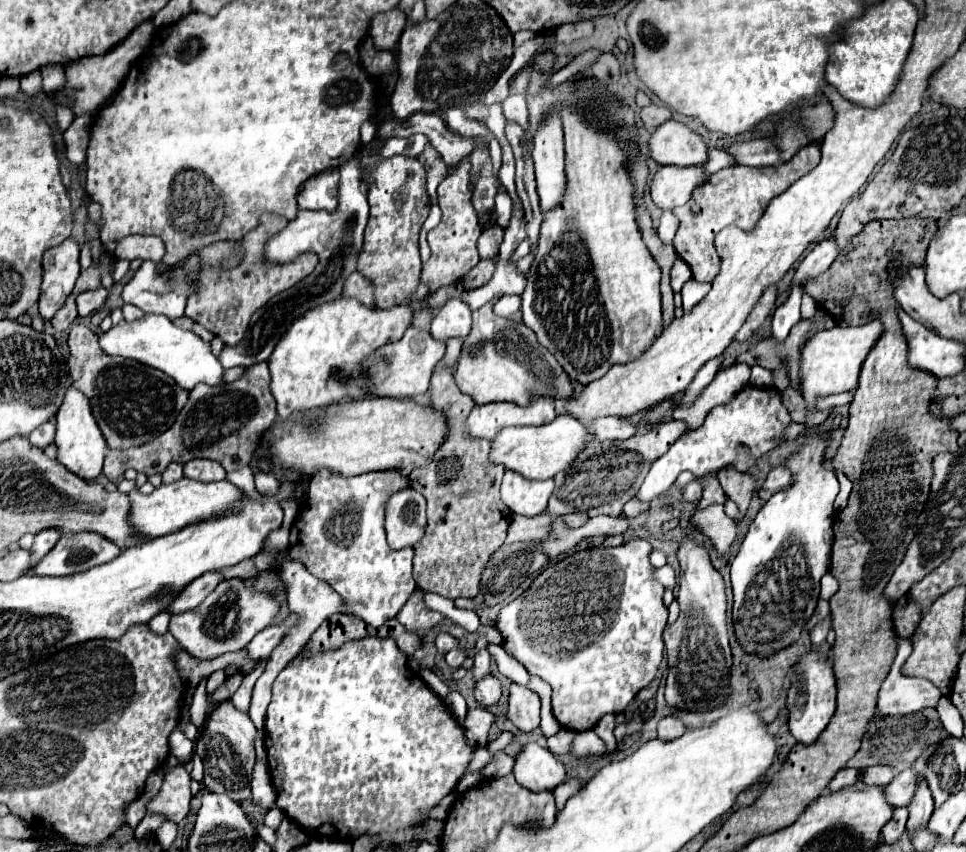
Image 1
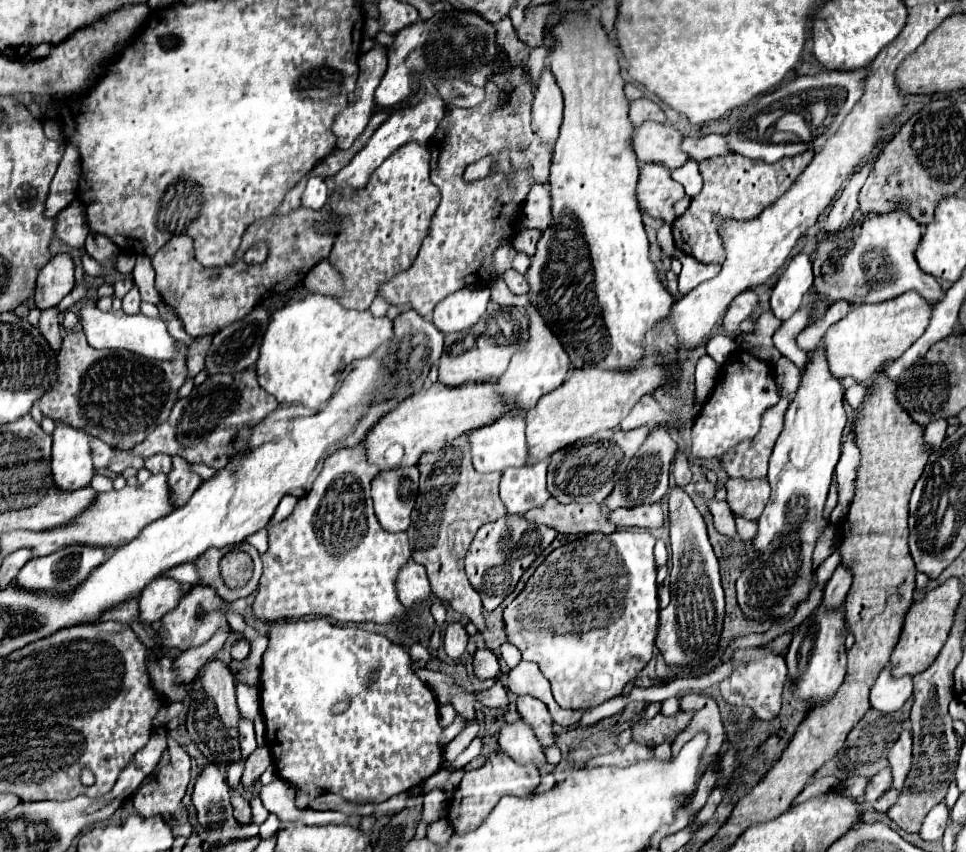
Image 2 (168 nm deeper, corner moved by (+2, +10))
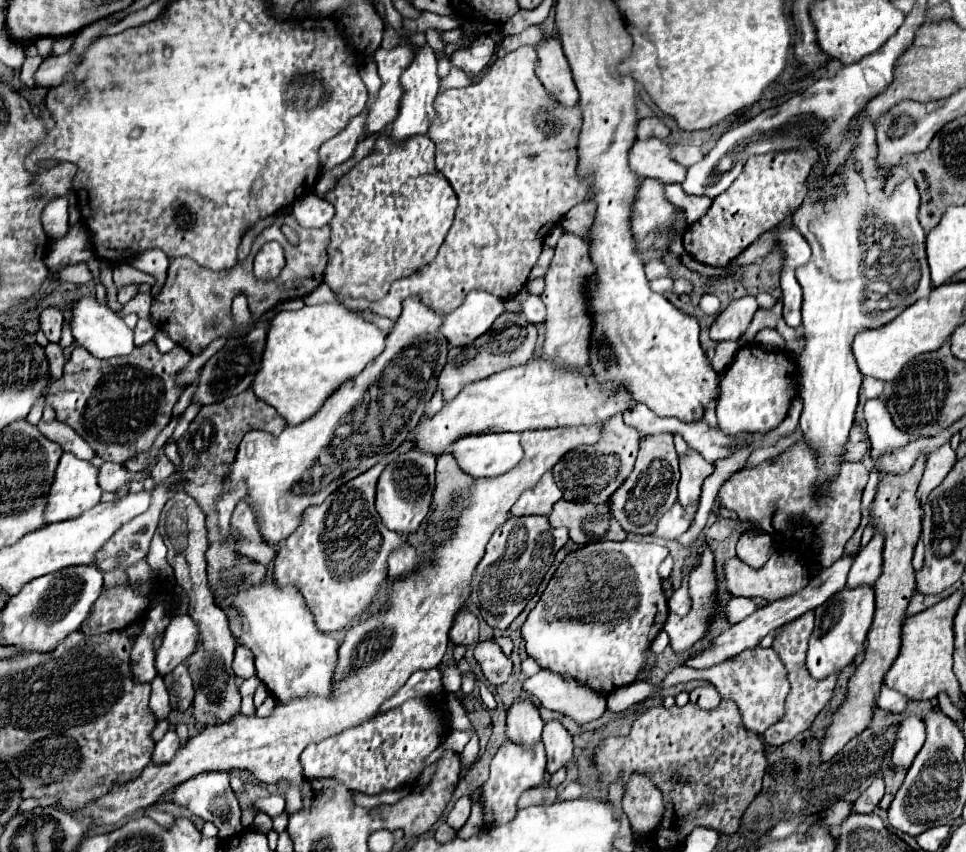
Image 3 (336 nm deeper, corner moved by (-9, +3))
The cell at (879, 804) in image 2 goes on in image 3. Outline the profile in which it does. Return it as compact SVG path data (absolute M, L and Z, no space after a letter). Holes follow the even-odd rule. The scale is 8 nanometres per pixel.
M892 766L884 772L884 782L886 782L888 792L886 792L884 798L880 800L880 808L882 808L882 810L886 810L886 808L890 806L892 798L896 796L896 792L900 790L900 786L902 786L902 782L904 782L904 776L906 776L906 772L900 772L900 768L892 768Z

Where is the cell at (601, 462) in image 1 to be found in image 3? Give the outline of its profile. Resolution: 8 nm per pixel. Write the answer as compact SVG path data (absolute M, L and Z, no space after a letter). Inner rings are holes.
M616 414L614 418L610 418L600 442L596 442L592 446L572 448L572 452L568 452L568 456L560 458L560 462L552 468L554 480L564 494L564 500L606 504L610 500L610 496L624 484L626 476L632 472L634 460L638 456L640 440L642 440L642 436L634 428L628 428L622 422L622 414Z

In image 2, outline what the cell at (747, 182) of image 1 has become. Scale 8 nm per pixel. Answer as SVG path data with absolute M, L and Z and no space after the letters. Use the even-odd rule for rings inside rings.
M807 149L801 155L795 157L783 157L777 163L765 163L747 159L743 155L725 155L725 157L713 157L703 163L699 163L701 177L705 181L703 191L691 199L689 209L675 219L673 223L673 237L677 249L683 253L695 257L701 263L721 263L725 261L725 247L721 241L721 235L717 233L717 215L729 217L735 221L749 221L749 217L757 217L765 205L773 205L785 189L803 173L803 169L813 159L815 151Z

